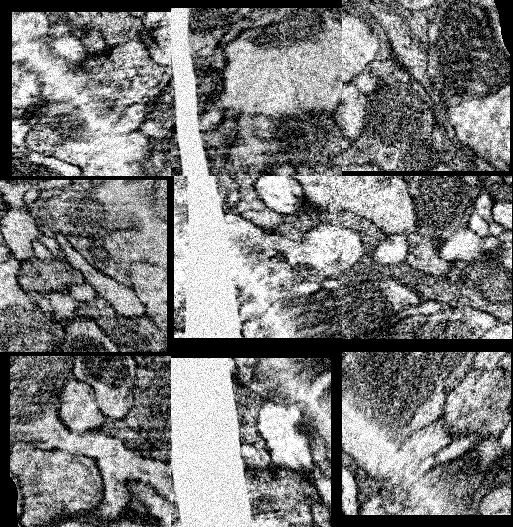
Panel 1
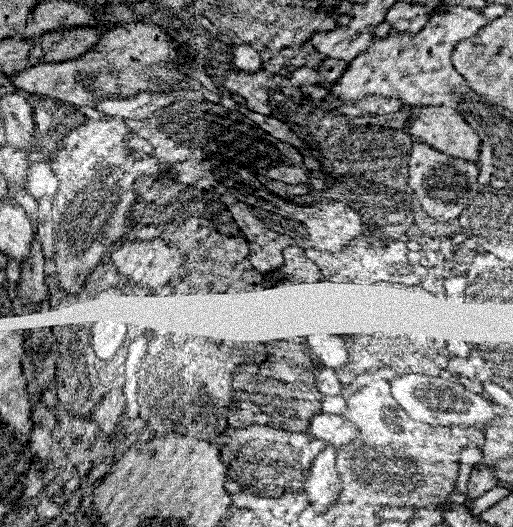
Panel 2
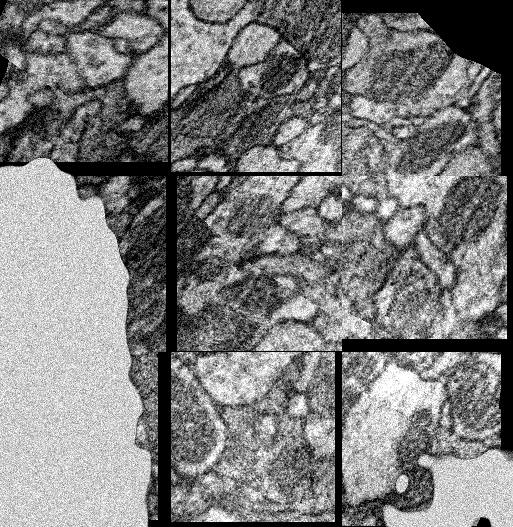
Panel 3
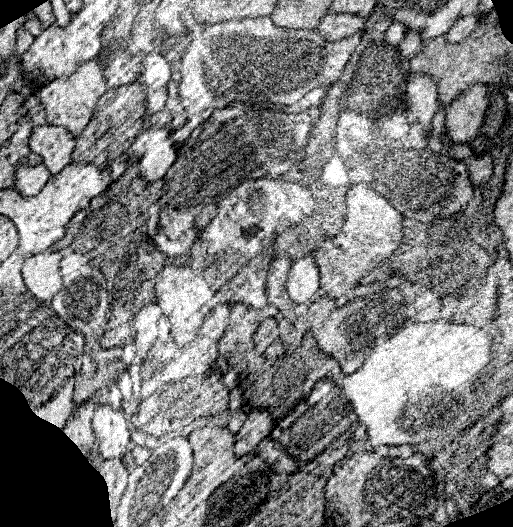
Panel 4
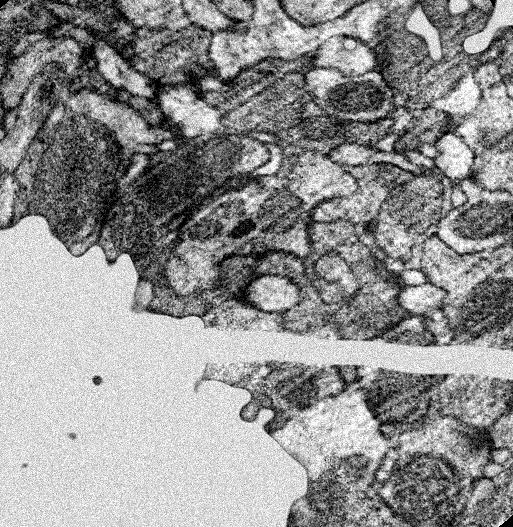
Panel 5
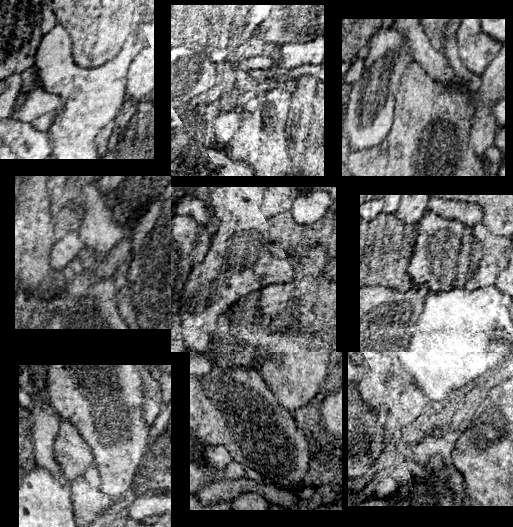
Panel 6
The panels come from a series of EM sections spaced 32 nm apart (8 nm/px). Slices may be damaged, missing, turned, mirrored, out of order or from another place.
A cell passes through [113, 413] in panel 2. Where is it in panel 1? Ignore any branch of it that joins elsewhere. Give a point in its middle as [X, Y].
[350, 103]

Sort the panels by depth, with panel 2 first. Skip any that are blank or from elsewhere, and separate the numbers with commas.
2, 6, 3, 4, 5, 1

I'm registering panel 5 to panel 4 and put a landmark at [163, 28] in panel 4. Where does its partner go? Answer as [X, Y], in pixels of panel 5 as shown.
[72, 56]

